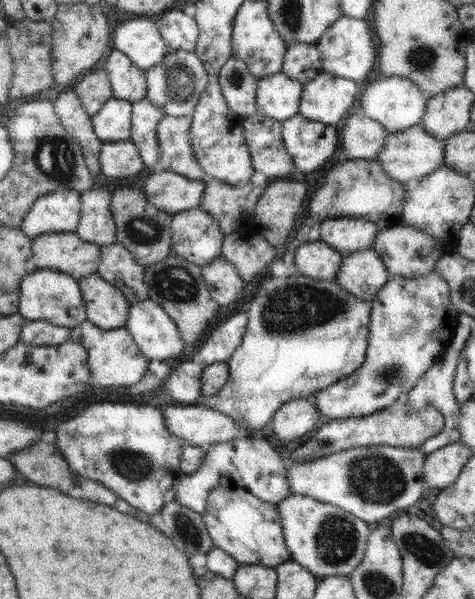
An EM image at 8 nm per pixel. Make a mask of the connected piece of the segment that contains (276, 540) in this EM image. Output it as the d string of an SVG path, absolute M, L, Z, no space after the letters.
M243 487L211 489L205 512L201 514L201 517L214 548L232 555L239 564L275 568L290 559L277 505L262 501Z

